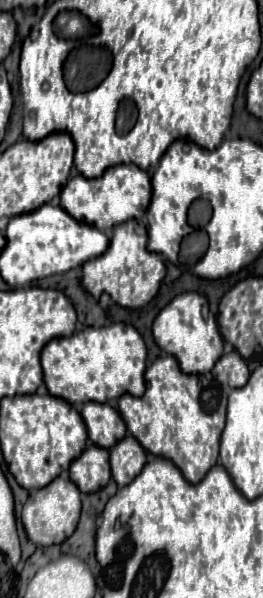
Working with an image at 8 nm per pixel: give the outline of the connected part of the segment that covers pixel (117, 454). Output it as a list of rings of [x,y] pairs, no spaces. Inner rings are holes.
[[[126,436],[120,444],[110,448],[110,462],[112,462],[112,476],[116,484],[122,488],[130,484],[146,464],[146,450],[134,436]]]

